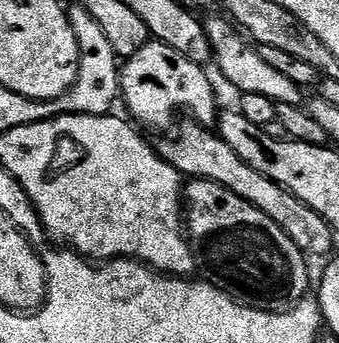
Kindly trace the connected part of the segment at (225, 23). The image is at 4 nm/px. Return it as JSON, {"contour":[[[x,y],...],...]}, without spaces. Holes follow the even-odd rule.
{"contour":[[[227,17],[207,19],[204,22],[206,36],[212,45],[214,55],[214,66],[224,73],[224,78],[240,94],[257,94],[266,96],[274,103],[290,104],[291,106],[304,106],[305,91],[294,80],[286,80],[278,68],[273,68],[262,60],[259,49],[248,50],[249,43],[245,35]],[[245,42],[245,43],[244,43]],[[248,45],[248,46],[247,46]]]}

